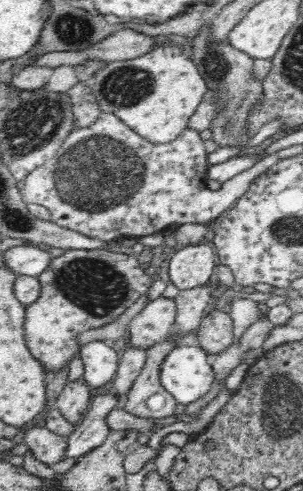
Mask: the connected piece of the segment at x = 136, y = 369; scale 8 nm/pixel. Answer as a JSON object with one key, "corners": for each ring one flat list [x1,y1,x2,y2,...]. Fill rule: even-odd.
{"corners":[[130,347,121,356,116,376,112,380,112,393,119,397,119,402,123,404,126,402,128,391,133,384,135,379,141,374,143,366,145,366,145,358,147,358,147,349,139,349]]}

